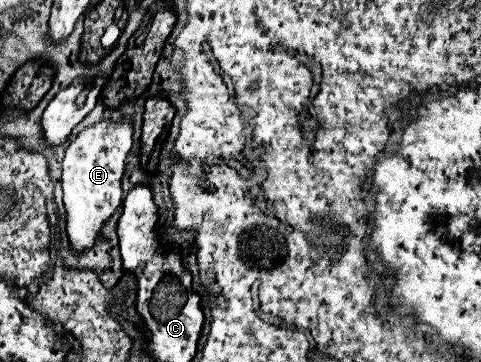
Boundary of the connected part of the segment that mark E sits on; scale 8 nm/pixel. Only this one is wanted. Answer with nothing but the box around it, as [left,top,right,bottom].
[63,120,131,254]

